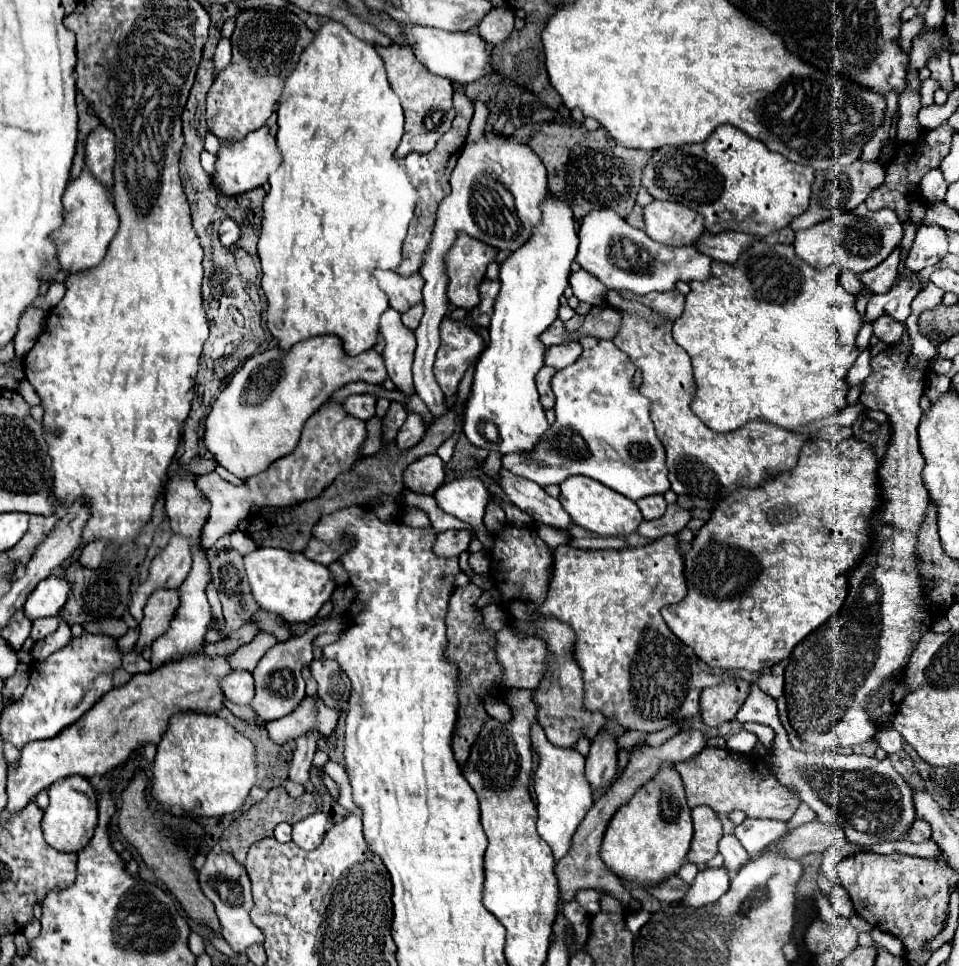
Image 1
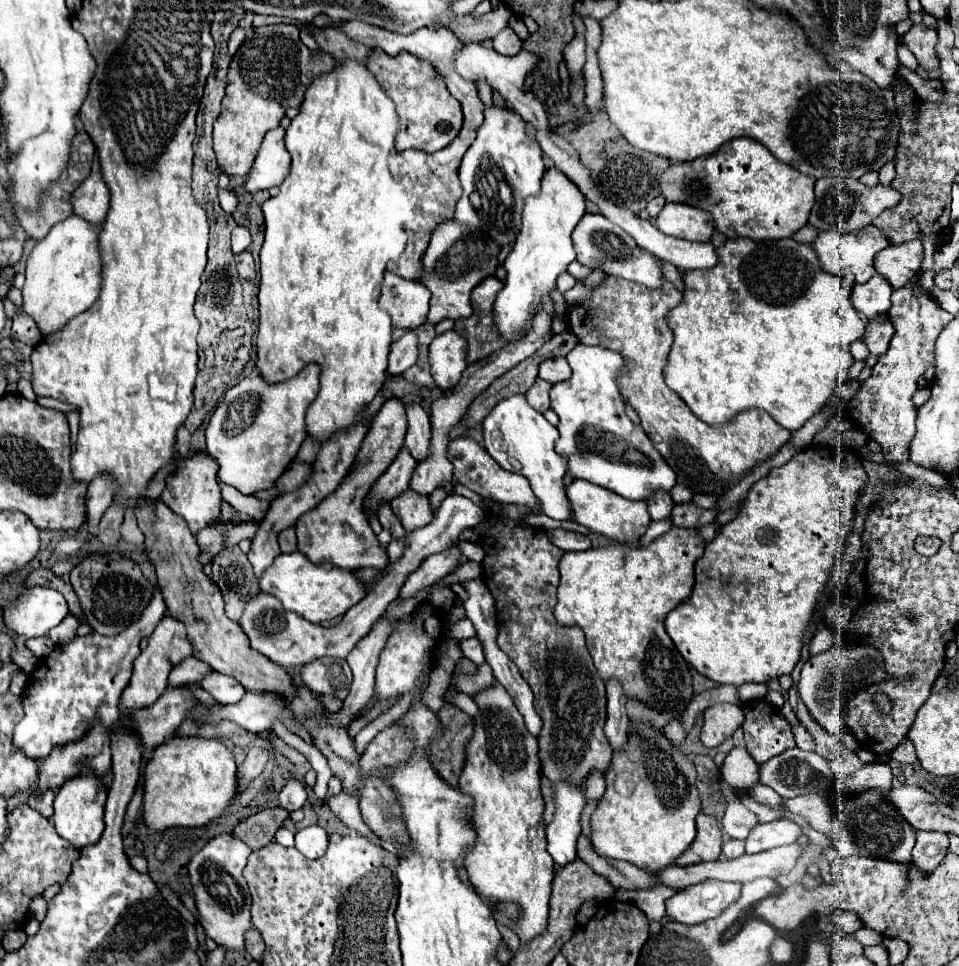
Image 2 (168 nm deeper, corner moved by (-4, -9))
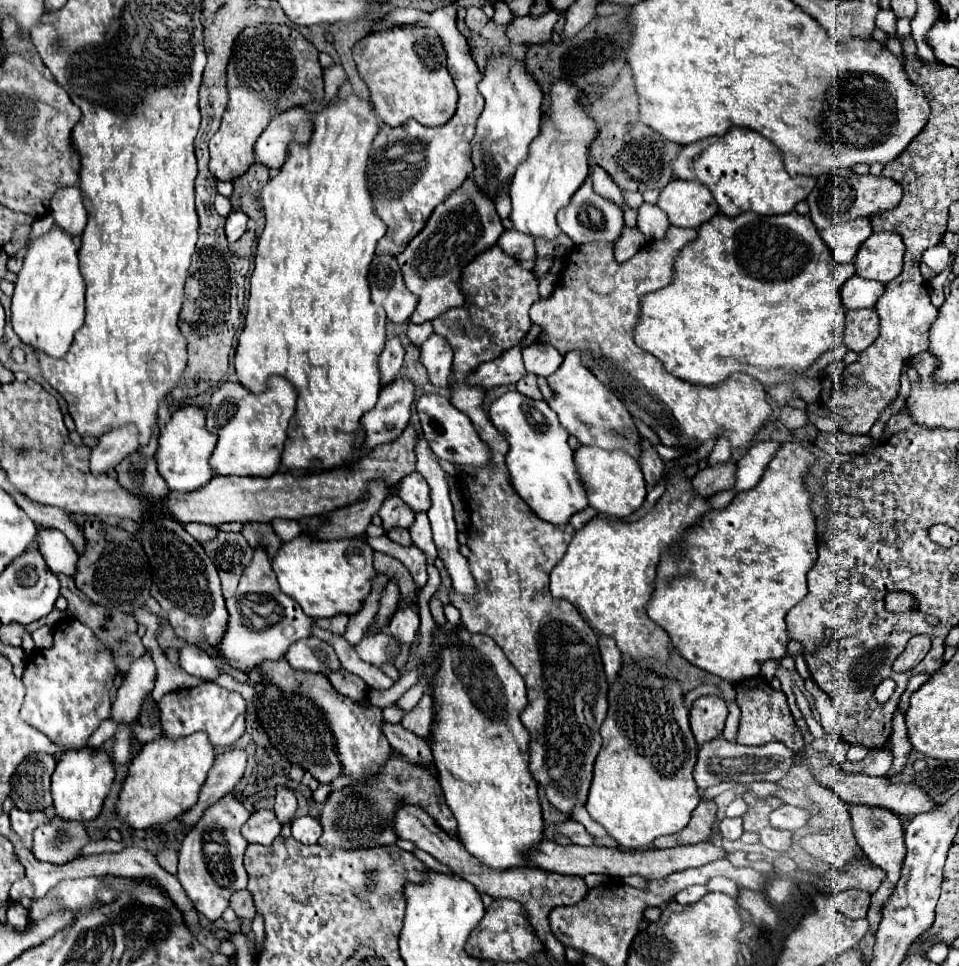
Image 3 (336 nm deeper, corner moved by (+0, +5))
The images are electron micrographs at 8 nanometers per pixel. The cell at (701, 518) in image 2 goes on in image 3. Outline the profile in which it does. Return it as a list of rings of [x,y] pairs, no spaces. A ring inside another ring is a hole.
[[[730,461],[720,463],[716,467],[706,467],[704,471],[698,471],[692,477],[692,487],[698,495],[712,497],[734,485],[734,473],[736,473],[736,465]]]

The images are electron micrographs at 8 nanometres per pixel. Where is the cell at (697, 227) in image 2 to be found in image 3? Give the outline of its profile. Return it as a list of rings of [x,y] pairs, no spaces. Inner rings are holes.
[[[674,179],[662,189],[658,207],[668,215],[670,225],[692,229],[698,229],[718,213],[718,205],[708,187],[682,179]]]

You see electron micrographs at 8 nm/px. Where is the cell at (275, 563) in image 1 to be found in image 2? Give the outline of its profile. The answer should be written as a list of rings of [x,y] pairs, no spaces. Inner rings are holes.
[[[300,551],[278,555],[274,563],[264,571],[260,577],[260,589],[264,593],[270,593],[278,597],[288,611],[296,611],[310,623],[322,623],[330,621],[334,617],[344,615],[350,607],[354,607],[358,601],[364,599],[366,587],[364,583],[354,575],[354,571],[344,571],[340,567],[332,567],[332,563],[312,563],[308,557],[304,557]]]

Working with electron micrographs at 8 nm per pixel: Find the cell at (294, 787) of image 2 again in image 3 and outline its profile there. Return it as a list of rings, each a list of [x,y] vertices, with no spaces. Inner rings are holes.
[[[282,785],[276,793],[276,805],[274,805],[274,813],[276,817],[286,823],[294,817],[294,811],[296,811],[296,797],[294,797],[294,791],[288,787],[288,785]]]

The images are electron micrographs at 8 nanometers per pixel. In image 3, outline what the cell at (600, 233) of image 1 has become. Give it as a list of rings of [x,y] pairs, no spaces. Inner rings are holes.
[[[584,181],[584,185],[574,193],[568,209],[562,209],[558,213],[558,225],[560,229],[576,243],[576,245],[584,245],[584,243],[614,243],[624,227],[624,215],[620,209],[616,209],[610,201],[604,201],[602,197],[596,197],[594,189],[592,189],[592,181]]]

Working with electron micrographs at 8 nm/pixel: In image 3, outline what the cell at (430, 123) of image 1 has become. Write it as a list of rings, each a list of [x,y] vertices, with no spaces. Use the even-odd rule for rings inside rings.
[[[392,27],[366,35],[354,45],[354,61],[360,77],[370,89],[378,117],[400,127],[414,119],[424,127],[440,127],[456,113],[458,93],[446,69],[446,55],[432,29]]]

